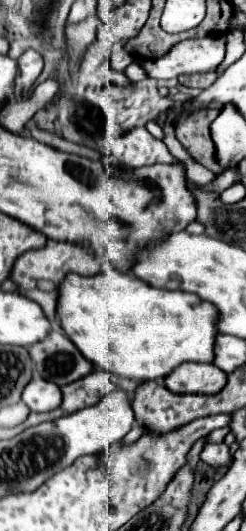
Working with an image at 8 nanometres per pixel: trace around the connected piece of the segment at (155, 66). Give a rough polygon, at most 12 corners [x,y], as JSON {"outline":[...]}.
{"outline":[[226,35],[186,39],[140,61],[148,77],[206,73],[224,61]]}

